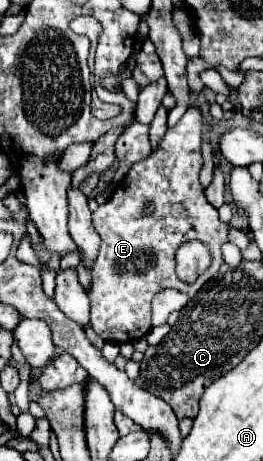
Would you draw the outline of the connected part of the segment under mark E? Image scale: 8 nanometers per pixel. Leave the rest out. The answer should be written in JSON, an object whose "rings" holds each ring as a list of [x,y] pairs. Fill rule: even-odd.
{"rings":[[[192,104],[186,110],[186,114],[182,116],[182,120],[172,130],[166,132],[160,146],[146,160],[136,162],[130,168],[130,172],[126,174],[126,178],[116,186],[114,194],[92,212],[92,224],[102,238],[102,244],[100,244],[96,264],[92,268],[92,290],[88,294],[90,302],[92,302],[90,322],[92,322],[92,328],[96,330],[96,334],[100,338],[104,338],[106,342],[124,344],[124,342],[140,340],[142,336],[146,336],[152,330],[150,302],[158,290],[176,288],[182,294],[194,298],[194,294],[202,288],[202,284],[206,284],[206,280],[214,278],[218,274],[218,268],[224,264],[222,246],[226,242],[230,242],[230,226],[220,222],[218,210],[208,204],[208,200],[204,196],[204,188],[198,180],[198,174],[202,170],[200,144],[202,144],[202,112],[200,112],[198,104]],[[146,206],[152,206],[152,214],[144,214]],[[194,238],[202,240],[210,246],[210,250],[214,254],[214,264],[194,284],[186,284],[176,278],[174,252],[180,242],[194,240]]]}

